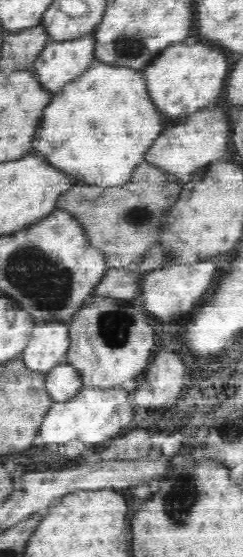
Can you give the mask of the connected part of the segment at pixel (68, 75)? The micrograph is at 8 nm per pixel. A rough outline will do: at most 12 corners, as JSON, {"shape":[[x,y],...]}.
{"shape":[[92,36],[49,40],[29,71],[59,92],[91,66]]}

